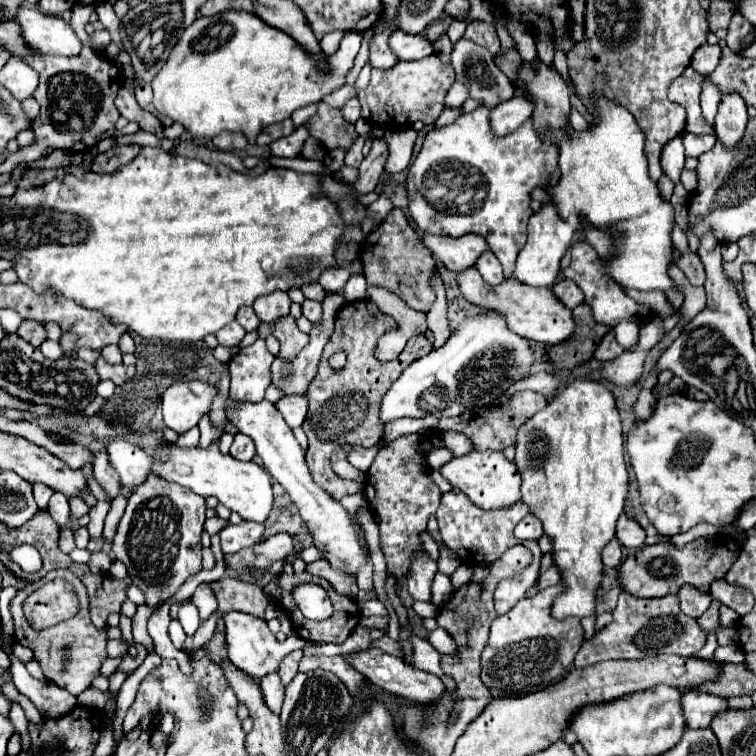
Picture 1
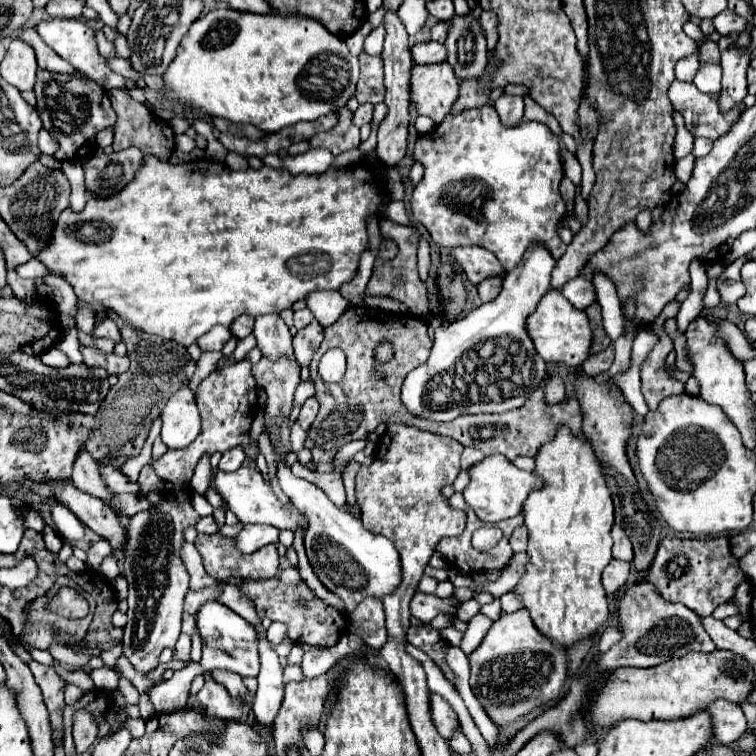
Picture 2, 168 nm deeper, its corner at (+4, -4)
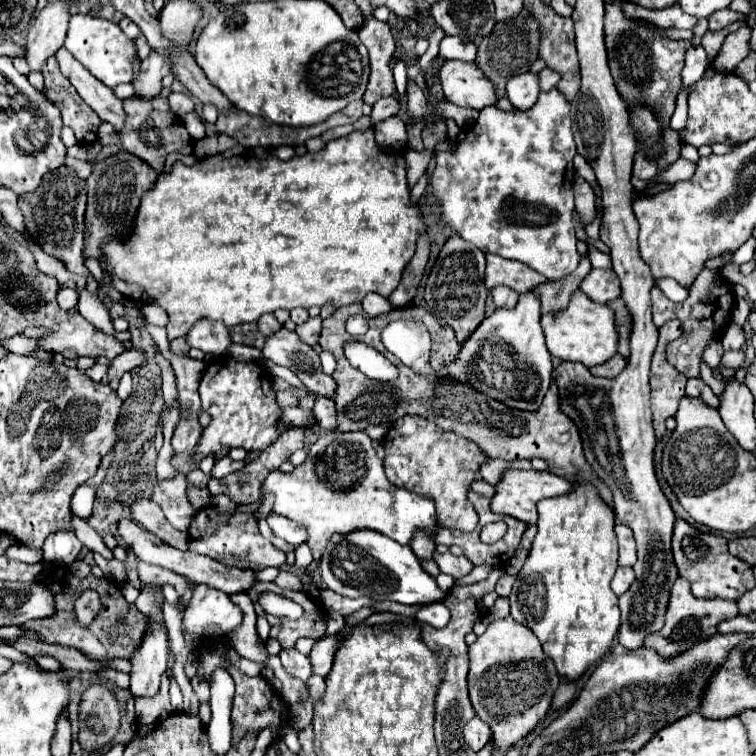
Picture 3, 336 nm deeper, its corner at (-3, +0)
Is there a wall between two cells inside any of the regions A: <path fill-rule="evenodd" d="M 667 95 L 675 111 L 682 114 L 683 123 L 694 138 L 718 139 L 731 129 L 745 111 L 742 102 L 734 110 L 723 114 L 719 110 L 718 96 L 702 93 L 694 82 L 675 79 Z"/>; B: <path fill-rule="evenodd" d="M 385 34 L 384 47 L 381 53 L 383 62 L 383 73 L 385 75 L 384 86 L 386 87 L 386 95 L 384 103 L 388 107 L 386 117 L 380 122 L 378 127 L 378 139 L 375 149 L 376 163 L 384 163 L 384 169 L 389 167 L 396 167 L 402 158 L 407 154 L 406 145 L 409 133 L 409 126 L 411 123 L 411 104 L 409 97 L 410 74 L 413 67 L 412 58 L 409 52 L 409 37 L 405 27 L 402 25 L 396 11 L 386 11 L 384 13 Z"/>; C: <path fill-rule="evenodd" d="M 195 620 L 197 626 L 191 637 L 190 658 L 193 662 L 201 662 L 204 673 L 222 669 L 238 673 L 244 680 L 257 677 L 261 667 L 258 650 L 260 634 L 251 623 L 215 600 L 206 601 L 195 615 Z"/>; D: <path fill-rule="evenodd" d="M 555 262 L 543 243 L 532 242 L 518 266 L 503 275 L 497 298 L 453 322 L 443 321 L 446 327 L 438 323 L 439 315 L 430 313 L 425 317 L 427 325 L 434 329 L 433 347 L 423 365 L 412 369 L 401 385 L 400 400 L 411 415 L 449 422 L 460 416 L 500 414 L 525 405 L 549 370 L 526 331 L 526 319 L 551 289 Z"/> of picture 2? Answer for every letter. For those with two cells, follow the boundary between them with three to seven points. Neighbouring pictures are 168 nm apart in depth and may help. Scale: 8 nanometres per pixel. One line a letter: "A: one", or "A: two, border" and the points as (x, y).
A: one
B: one
C: two, border (197, 626), (202, 643), (201, 661)
D: one

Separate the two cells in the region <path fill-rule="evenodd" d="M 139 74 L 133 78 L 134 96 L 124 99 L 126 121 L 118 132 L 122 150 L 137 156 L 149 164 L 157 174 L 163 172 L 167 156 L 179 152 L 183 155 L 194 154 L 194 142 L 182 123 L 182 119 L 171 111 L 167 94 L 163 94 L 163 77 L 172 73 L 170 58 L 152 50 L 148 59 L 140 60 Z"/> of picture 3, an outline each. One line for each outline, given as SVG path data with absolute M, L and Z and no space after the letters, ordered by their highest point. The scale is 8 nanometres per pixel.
M152 50L148 59L140 60L139 74L133 78L134 96L140 99L154 99L163 95L163 77L172 73L170 58Z
M167 94L154 99L140 99L132 96L123 100L126 121L121 132L118 132L122 150L137 156L149 164L157 174L163 172L167 156L179 152L183 155L194 154L194 142L182 123L182 119L171 111Z

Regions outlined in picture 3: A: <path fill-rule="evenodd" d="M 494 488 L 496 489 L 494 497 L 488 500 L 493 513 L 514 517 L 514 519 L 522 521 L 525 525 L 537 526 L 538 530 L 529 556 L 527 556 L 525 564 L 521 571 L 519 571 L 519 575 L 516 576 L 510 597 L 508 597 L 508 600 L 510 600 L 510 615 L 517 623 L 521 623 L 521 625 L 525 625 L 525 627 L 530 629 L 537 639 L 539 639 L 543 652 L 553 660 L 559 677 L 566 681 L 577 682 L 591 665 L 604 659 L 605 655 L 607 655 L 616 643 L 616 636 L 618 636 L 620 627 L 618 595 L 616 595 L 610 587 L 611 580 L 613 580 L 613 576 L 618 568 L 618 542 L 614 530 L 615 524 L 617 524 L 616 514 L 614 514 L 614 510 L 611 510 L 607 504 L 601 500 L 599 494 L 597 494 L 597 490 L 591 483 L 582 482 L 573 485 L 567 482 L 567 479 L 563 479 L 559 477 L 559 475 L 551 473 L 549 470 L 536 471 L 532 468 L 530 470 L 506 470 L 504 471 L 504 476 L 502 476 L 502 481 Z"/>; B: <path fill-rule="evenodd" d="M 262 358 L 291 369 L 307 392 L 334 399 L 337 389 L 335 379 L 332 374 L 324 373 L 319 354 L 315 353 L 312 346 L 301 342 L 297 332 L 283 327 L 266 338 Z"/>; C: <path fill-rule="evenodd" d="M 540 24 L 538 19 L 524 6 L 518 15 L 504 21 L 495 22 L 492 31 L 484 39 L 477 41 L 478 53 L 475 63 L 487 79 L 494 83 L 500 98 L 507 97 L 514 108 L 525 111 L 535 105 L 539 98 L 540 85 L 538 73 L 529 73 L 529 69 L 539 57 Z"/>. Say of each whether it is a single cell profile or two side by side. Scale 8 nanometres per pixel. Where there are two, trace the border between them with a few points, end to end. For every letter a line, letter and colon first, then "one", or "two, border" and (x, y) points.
A: two, border (573, 485), (572, 491), (543, 498), (536, 505), (536, 525)
B: one
C: two, border (527, 72), (515, 74), (506, 83), (506, 95)

